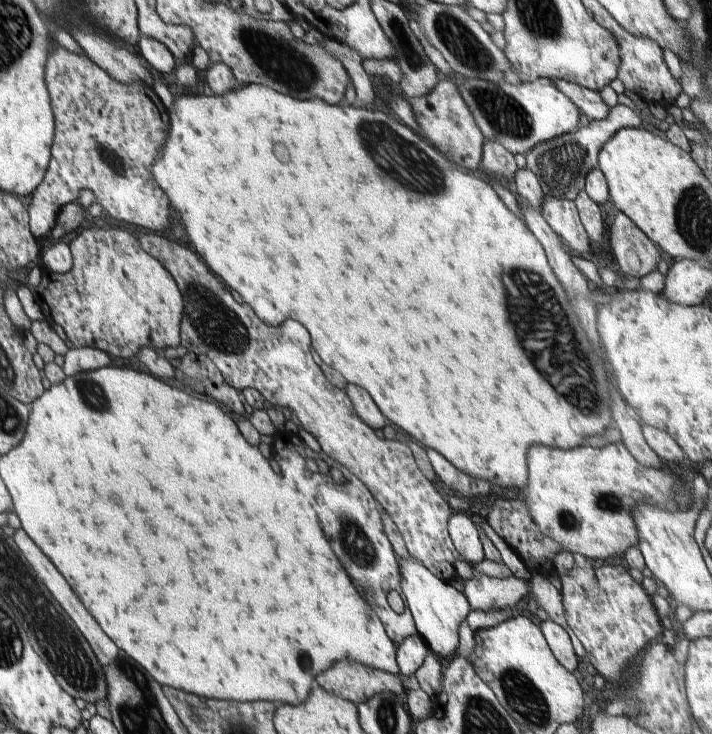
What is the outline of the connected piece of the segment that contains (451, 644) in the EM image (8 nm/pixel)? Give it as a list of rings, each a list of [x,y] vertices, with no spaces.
[[[409,555],[408,559],[402,559],[400,556],[399,571],[402,573],[399,599],[402,604],[408,605],[412,616],[415,617],[418,634],[425,644],[428,644],[430,651],[452,659],[459,648],[459,628],[472,608],[469,600],[455,585],[436,576],[422,560],[416,560],[414,556]]]

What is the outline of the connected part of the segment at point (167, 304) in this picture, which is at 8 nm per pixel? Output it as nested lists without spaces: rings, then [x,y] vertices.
[[[87,228],[71,242],[74,257],[72,268],[64,274],[44,270],[42,281],[33,289],[45,319],[50,324],[60,324],[75,348],[92,347],[116,356],[132,358],[143,348],[162,350],[180,346],[180,320],[184,312],[182,292],[174,282],[171,272],[148,253],[139,238],[122,228]]]

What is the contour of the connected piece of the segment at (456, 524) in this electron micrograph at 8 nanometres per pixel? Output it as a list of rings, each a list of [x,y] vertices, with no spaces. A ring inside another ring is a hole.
[[[456,511],[449,522],[449,532],[464,562],[475,567],[485,559],[480,534],[475,523],[463,511]]]

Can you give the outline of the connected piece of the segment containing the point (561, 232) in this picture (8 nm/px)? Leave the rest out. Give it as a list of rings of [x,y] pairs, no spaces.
[[[545,197],[540,209],[546,222],[574,254],[592,255],[592,244],[574,201]]]

